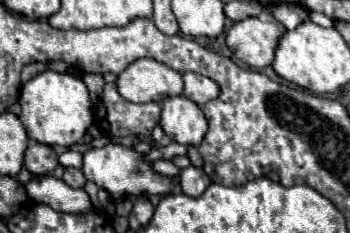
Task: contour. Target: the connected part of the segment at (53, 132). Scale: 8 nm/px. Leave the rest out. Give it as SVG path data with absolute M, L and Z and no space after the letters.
M55 70L37 74L33 80L23 84L19 104L21 122L29 138L41 144L71 146L75 142L81 142L87 128L93 124L93 104L89 98L89 90L85 82L73 74L61 74Z

